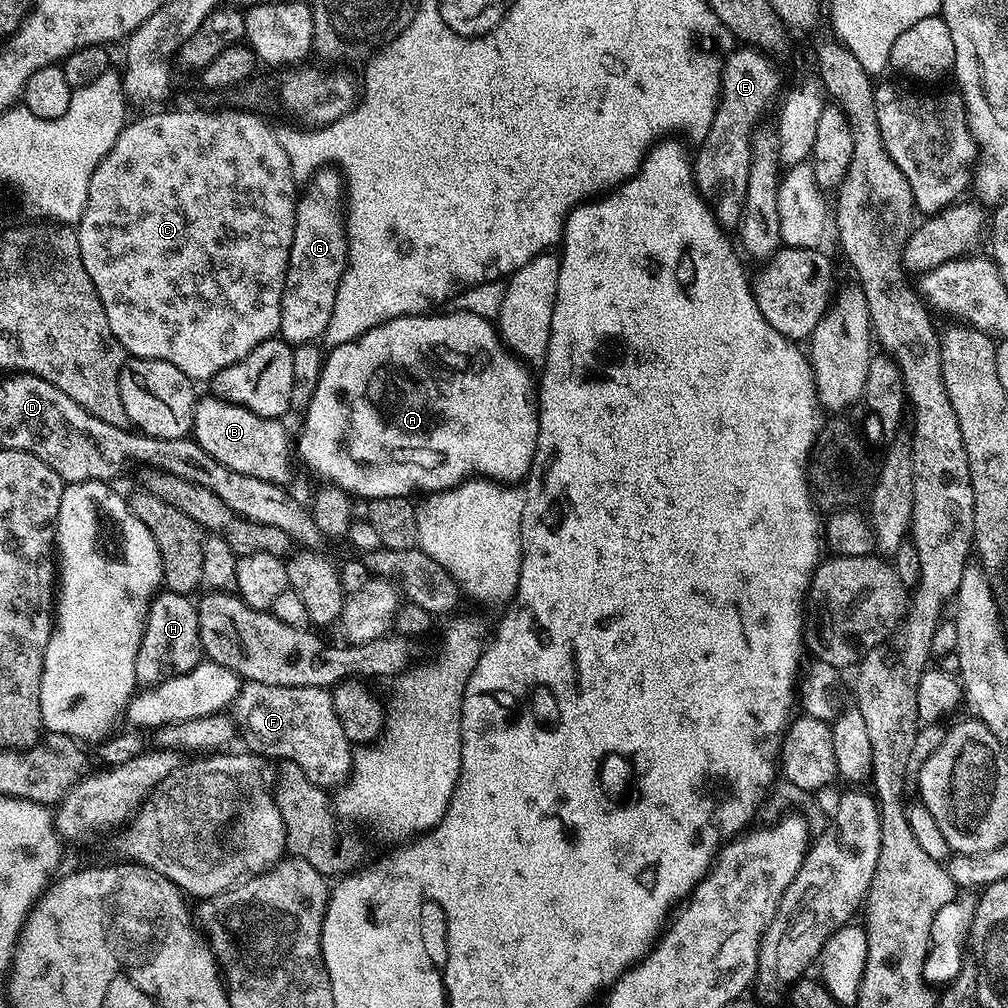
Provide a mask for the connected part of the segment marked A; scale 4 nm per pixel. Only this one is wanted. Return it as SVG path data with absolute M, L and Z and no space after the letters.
M449 311L449 316L436 316L437 314L421 314L419 316L399 316L393 320L387 320L384 324L379 324L376 328L372 328L366 334L359 336L357 340L346 342L342 346L331 349L323 357L323 368L321 370L321 377L318 378L317 389L314 390L313 397L310 398L308 408L302 412L304 417L304 425L300 428L300 441L295 441L294 448L300 451L300 460L313 472L316 476L321 476L324 482L327 482L333 488L340 488L343 492L348 493L353 498L364 496L365 501L377 500L378 498L386 498L387 496L407 496L411 497L412 492L420 492L419 494L431 494L433 492L441 492L447 488L454 488L458 484L464 483L475 473L477 477L487 478L497 482L520 482L528 475L528 471L532 468L532 459L536 453L536 439L538 438L538 408L534 403L534 380L528 377L528 372L523 363L519 359L513 358L511 355L506 354L505 349L502 347L501 341L498 339L497 331L493 325L487 320L483 320L477 314L459 311Z

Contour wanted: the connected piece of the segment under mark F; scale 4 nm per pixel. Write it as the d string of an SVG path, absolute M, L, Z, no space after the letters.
M249 680L241 683L240 693L234 701L234 719L242 729L242 740L255 755L271 758L277 762L289 760L294 766L302 766L302 774L310 778L325 790L339 789L351 777L354 746L346 738L346 730L342 730L342 722L338 722L338 714L334 714L334 702L331 691L327 688L291 688L290 686L266 686L262 682Z

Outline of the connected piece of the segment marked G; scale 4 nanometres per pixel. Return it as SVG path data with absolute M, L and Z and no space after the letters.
M321 166L312 179L303 185L296 202L294 242L290 246L290 262L286 270L284 293L280 303L279 339L287 344L311 344L324 335L330 326L330 314L334 314L334 298L338 298L338 286L348 268L348 230L346 227L346 180L336 166Z

